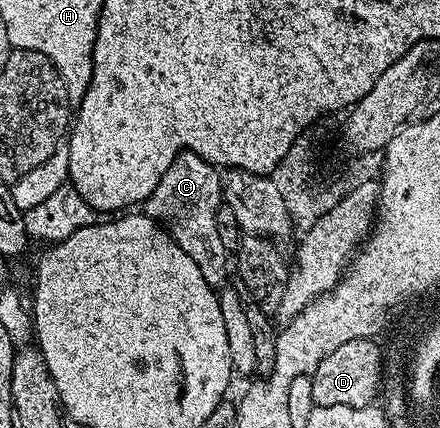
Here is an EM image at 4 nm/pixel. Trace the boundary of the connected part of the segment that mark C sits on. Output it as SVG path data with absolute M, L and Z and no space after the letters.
M179 151L170 169L162 173L162 181L154 185L154 193L142 205L142 214L160 224L185 253L194 257L194 265L214 289L223 288L224 278L230 275L230 252L223 247L222 237L218 237L216 217L222 205L221 176L217 168L194 152Z

